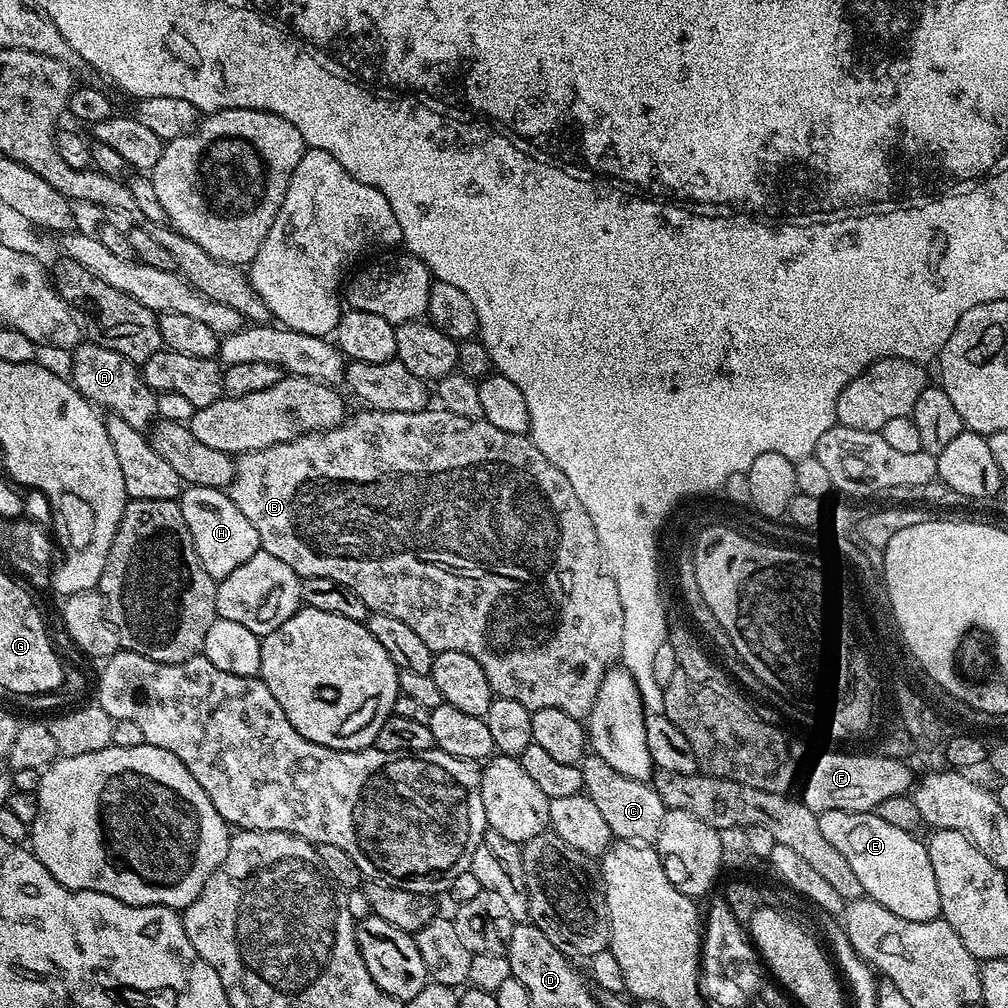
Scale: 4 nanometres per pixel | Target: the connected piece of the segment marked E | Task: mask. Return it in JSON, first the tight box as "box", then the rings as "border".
{"box":[818,810,940,922],"border":[[[826,810],[818,815],[818,830],[822,830],[826,842],[850,862],[850,870],[858,874],[858,882],[862,882],[867,899],[876,900],[886,906],[886,910],[914,922],[926,922],[940,916],[938,886],[923,839],[916,840],[920,838],[913,833],[882,822],[875,811]]]}

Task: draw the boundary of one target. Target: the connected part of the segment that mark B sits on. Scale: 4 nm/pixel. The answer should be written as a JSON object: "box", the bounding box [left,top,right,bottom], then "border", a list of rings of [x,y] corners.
{"box":[230,406,626,721],"border":[[[439,406],[406,414],[360,411],[364,412],[358,413],[353,420],[352,417],[345,419],[337,428],[308,432],[290,442],[241,452],[235,457],[236,473],[230,485],[230,495],[234,506],[246,514],[250,526],[258,530],[261,549],[286,562],[286,566],[301,578],[334,578],[334,582],[350,586],[350,590],[354,590],[372,612],[390,614],[390,618],[406,622],[406,626],[410,626],[410,630],[414,630],[434,654],[450,650],[470,654],[470,658],[482,666],[486,682],[490,682],[496,696],[514,698],[514,702],[522,702],[531,713],[553,708],[583,721],[592,713],[602,678],[621,659],[626,614],[622,610],[622,598],[618,598],[620,588],[611,572],[606,570],[604,551],[600,549],[594,522],[590,522],[586,506],[578,502],[570,478],[566,478],[566,474],[562,474],[562,470],[558,470],[558,466],[554,466],[527,435],[506,434],[506,430],[498,430],[498,426],[483,418],[458,418],[458,414],[445,412]]]}

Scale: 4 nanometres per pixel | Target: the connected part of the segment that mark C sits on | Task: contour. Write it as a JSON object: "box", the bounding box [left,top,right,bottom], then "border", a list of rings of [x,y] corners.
{"box":[579,754,666,846],"border":[[[595,754],[585,755],[579,766],[584,783],[583,795],[588,796],[594,806],[598,806],[598,811],[602,818],[606,818],[606,826],[610,826],[616,840],[631,840],[645,846],[656,841],[666,809],[651,783],[626,778],[626,774],[614,770],[606,758]]]}

